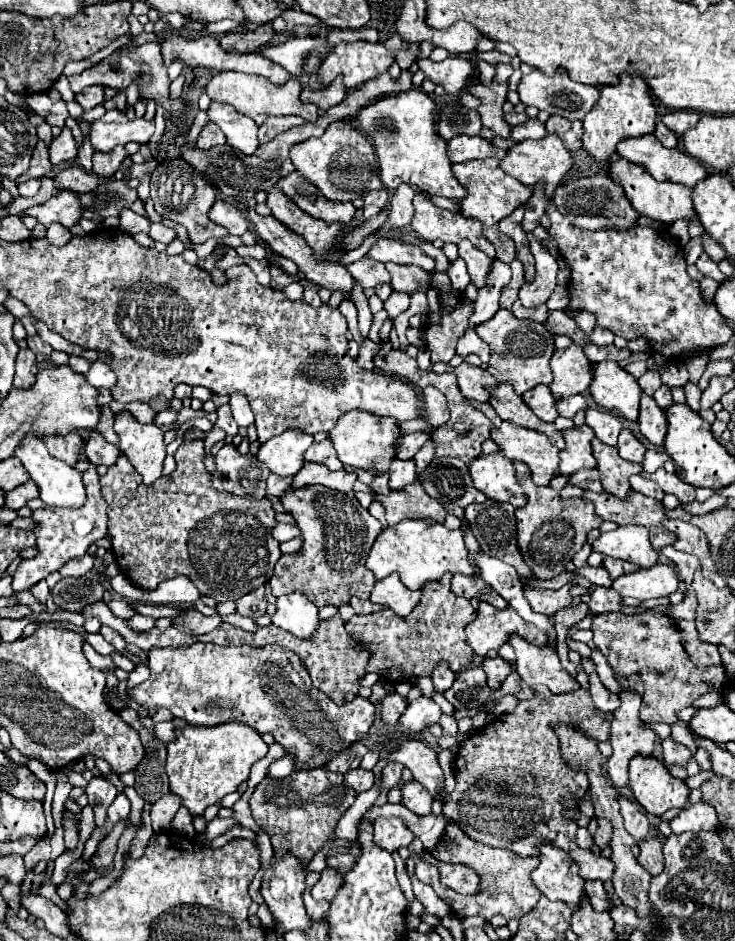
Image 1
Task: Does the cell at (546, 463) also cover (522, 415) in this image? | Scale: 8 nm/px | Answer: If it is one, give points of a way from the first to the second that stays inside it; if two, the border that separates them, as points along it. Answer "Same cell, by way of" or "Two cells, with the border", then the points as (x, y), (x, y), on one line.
Two cells, with the border (503, 421), (546, 434), (551, 443), (554, 443), (560, 450)

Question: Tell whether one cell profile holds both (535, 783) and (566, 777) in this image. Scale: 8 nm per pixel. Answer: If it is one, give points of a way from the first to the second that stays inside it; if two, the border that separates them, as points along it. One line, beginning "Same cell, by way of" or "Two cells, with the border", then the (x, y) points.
Same cell, by way of (551, 787)

